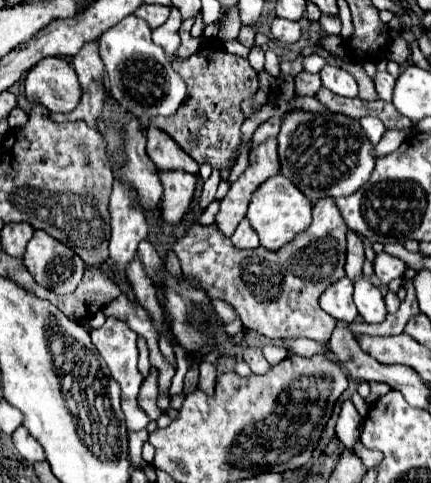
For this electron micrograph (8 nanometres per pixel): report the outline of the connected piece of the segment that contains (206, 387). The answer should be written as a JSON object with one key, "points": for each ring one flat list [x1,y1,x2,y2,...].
{"points":[[201,362,199,366,199,390,207,392,207,394,213,394,215,390,215,366,213,364,207,364,207,362]]}

